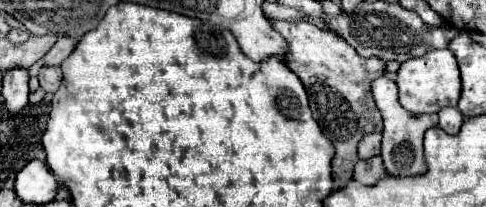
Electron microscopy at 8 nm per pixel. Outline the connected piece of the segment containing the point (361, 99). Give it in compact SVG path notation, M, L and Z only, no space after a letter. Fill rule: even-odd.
M272 20L272 26L290 44L290 52L284 64L302 80L310 96L310 108L314 120L320 124L322 132L330 138L330 142L336 148L336 156L332 160L332 178L334 178L334 190L340 190L352 180L352 170L354 164L358 162L356 146L360 138L372 130L382 132L382 116L372 98L370 84L374 82L374 78L386 72L386 62L380 58L360 56L340 36L328 30L320 30L310 22ZM374 116L376 116L376 124L374 124Z

